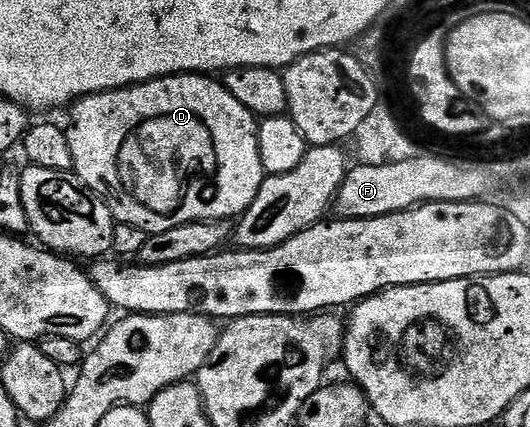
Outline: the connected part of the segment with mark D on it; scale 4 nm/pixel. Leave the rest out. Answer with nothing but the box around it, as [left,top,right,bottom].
[64,71,267,234]

